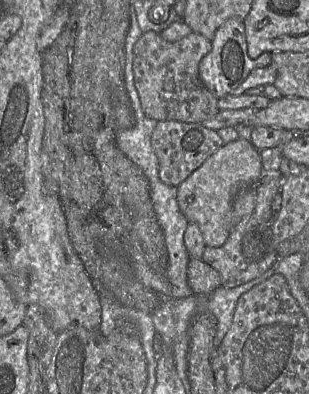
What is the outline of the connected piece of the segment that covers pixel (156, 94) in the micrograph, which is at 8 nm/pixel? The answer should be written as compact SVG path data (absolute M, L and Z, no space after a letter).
M154 31L142 32L133 47L133 75L140 104L144 114L157 122L179 121L184 123L198 123L215 116L218 112L218 98L203 84L199 76L199 62L211 50L211 41L204 36L191 32L175 42L164 40Z

